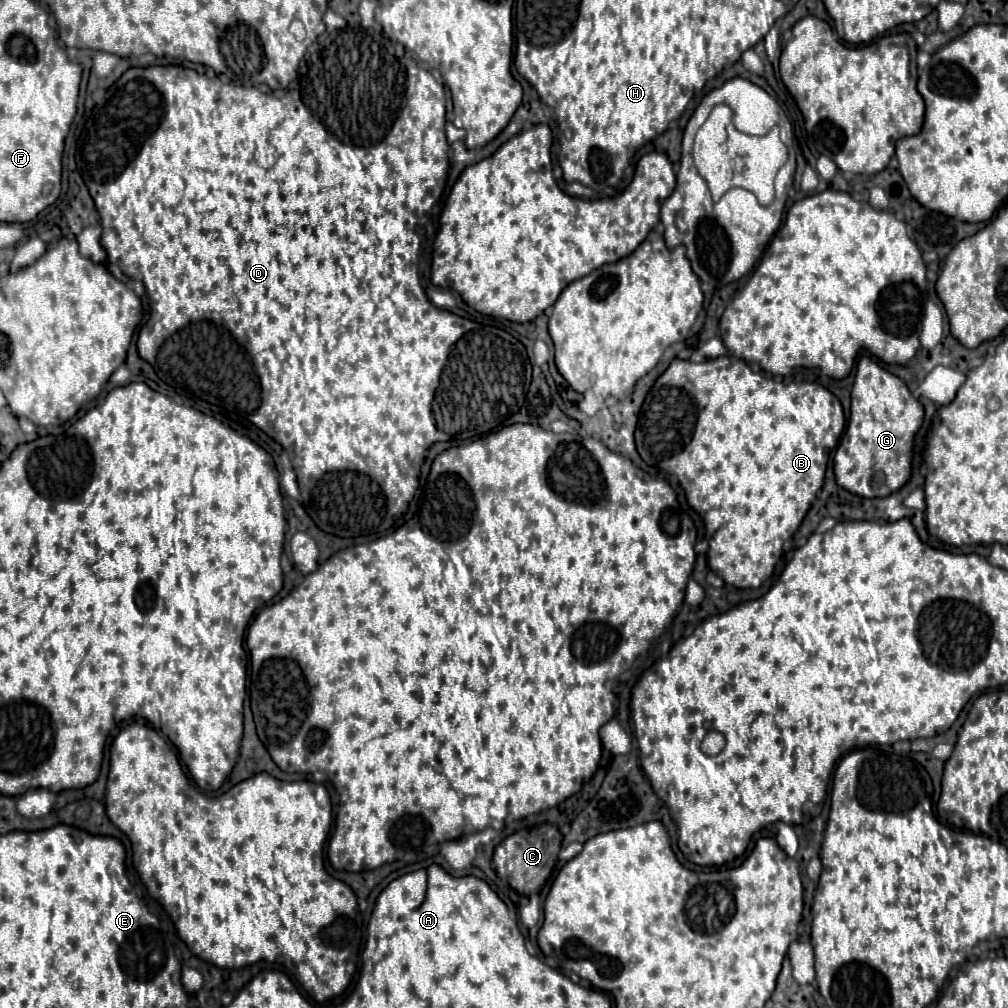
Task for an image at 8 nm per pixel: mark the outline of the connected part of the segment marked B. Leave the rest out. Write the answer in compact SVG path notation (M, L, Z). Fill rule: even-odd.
M718 357L718 359L704 361L704 363L674 359L670 363L670 367L658 377L658 381L650 389L650 393L646 395L642 411L640 411L638 427L636 427L636 449L638 449L640 457L648 465L658 467L670 475L676 475L680 479L682 489L686 491L686 499L688 499L690 507L704 519L706 537L710 543L710 549L708 549L710 569L718 577L722 577L728 585L734 585L740 589L758 589L774 573L774 567L776 567L778 559L782 557L784 541L790 539L798 531L802 519L806 517L812 501L816 499L816 495L824 483L824 473L826 473L826 465L828 465L826 449L838 445L840 436L846 427L846 418L840 401L822 385L805 381L783 382L784 377L779 375L773 376L773 380L762 377L760 373L754 373L742 359L736 359L736 357Z

